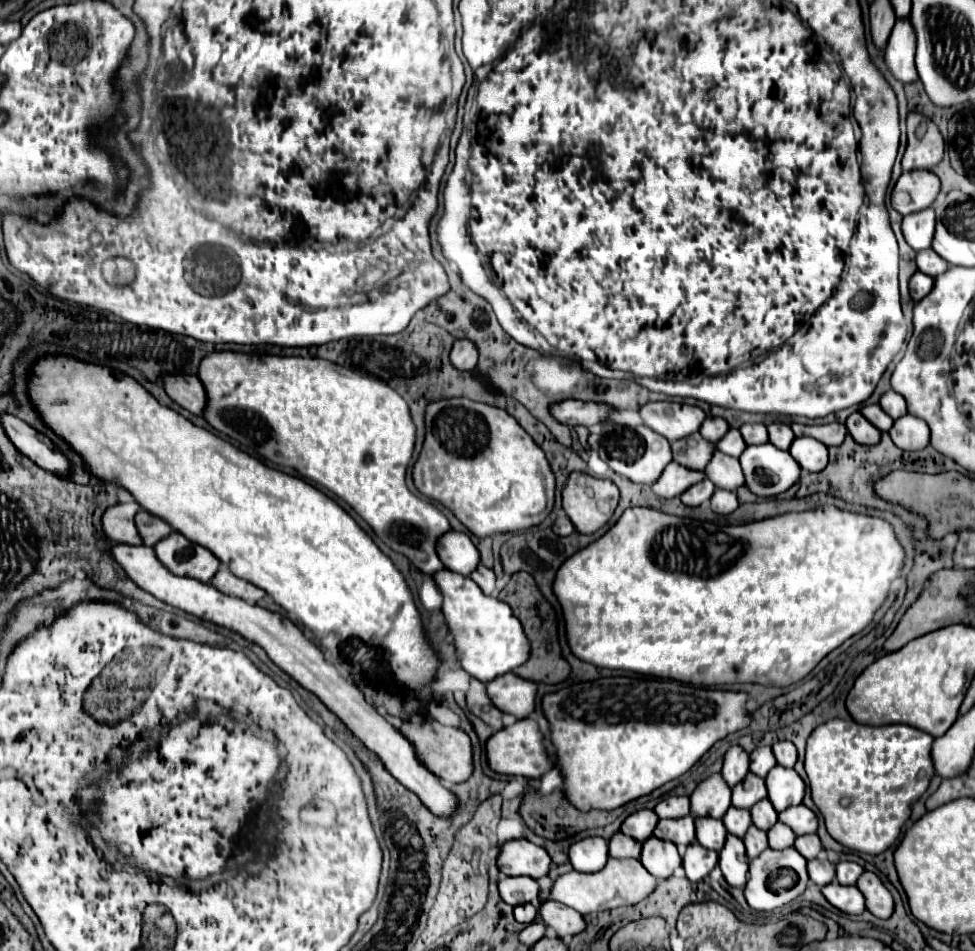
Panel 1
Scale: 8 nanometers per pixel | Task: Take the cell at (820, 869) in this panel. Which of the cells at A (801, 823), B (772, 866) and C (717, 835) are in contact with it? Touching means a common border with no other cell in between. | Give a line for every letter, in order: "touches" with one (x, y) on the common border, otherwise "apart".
A: apart
B: touches (807, 872)
C: apart

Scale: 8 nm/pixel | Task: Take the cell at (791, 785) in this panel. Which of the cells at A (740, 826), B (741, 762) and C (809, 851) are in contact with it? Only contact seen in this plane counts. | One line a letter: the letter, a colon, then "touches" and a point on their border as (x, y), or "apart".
A: apart
B: apart
C: apart

